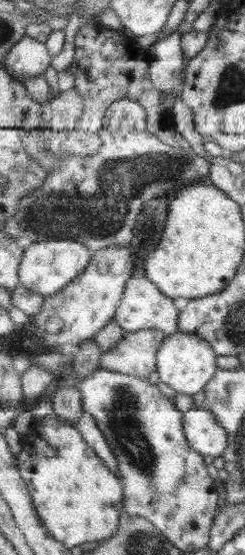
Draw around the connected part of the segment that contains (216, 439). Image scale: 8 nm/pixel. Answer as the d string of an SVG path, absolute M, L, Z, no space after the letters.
M191 408L185 412L185 433L194 450L204 456L225 455L229 434L209 410Z

